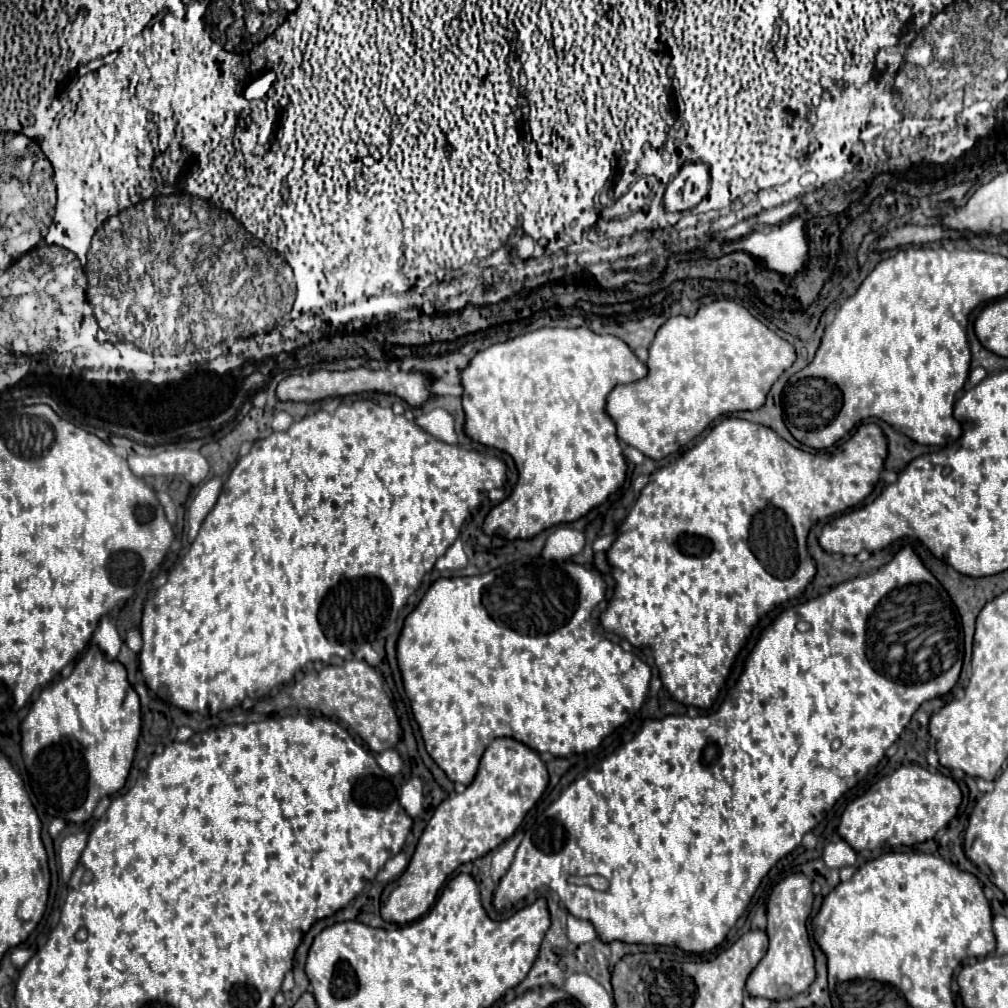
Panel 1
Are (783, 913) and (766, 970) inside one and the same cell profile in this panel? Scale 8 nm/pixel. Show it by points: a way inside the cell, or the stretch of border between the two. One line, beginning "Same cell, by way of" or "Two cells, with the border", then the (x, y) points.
Same cell, by way of (767, 960)

